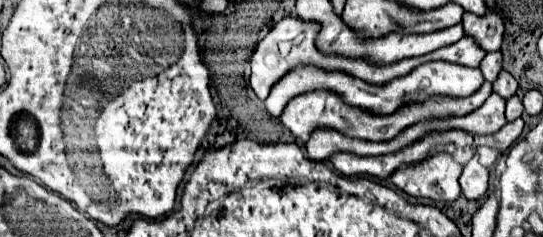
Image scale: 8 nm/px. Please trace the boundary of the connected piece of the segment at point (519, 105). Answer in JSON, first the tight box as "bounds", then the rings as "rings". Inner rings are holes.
{"bounds":[505,94,523,120],"rings":[[[515,94],[513,98],[507,100],[507,112],[505,112],[505,116],[507,116],[507,120],[515,120],[515,118],[519,118],[521,114],[523,114],[523,102],[521,102],[521,98]]]}

